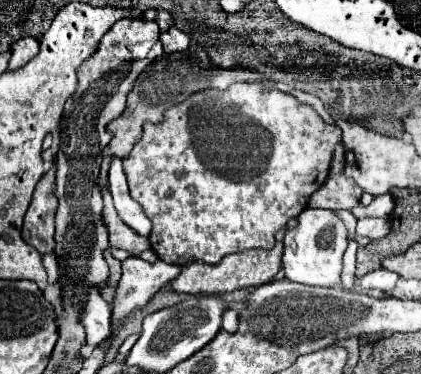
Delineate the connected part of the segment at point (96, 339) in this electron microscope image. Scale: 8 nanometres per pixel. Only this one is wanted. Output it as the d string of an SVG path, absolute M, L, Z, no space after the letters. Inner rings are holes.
M94 288L94 292L86 292L80 320L86 330L88 346L98 346L110 336L110 306L100 296L100 290Z

